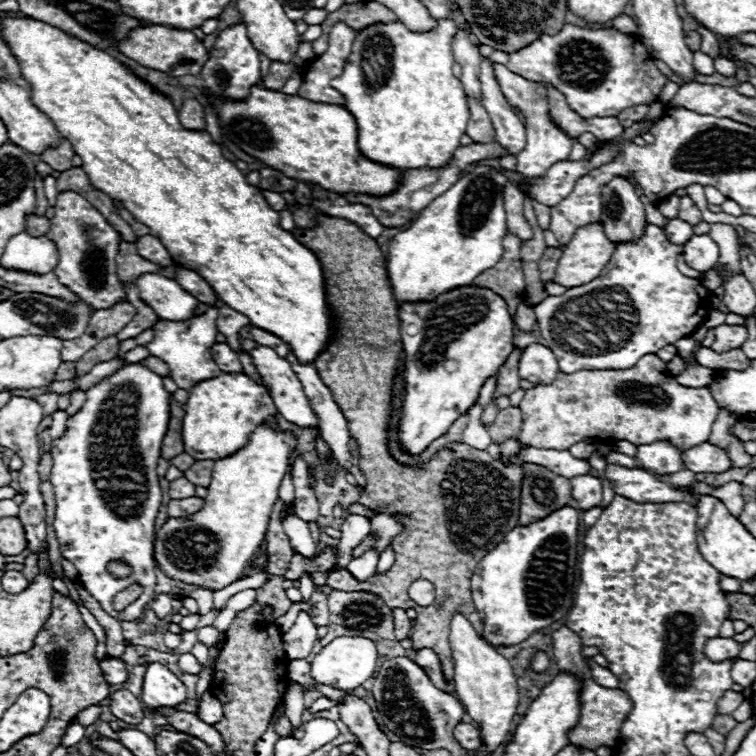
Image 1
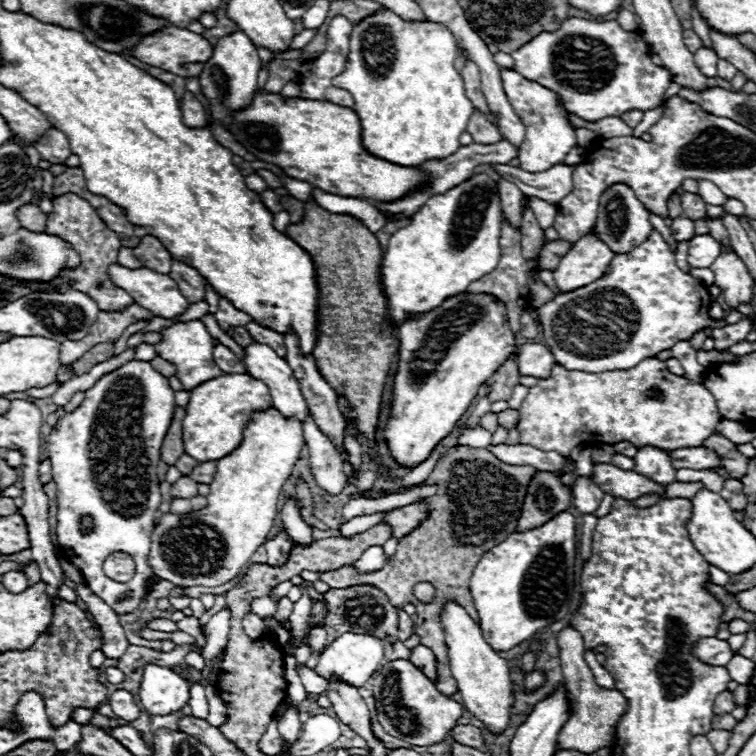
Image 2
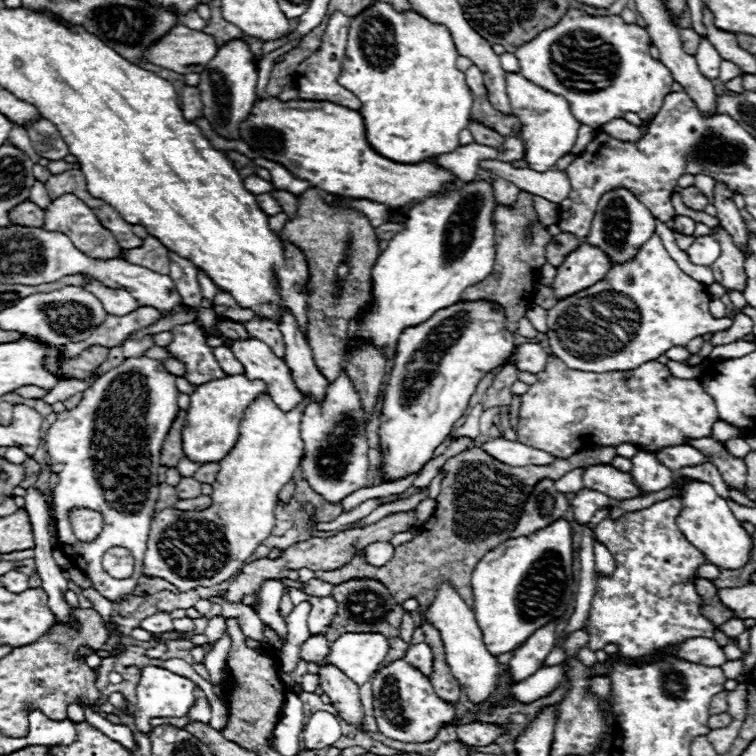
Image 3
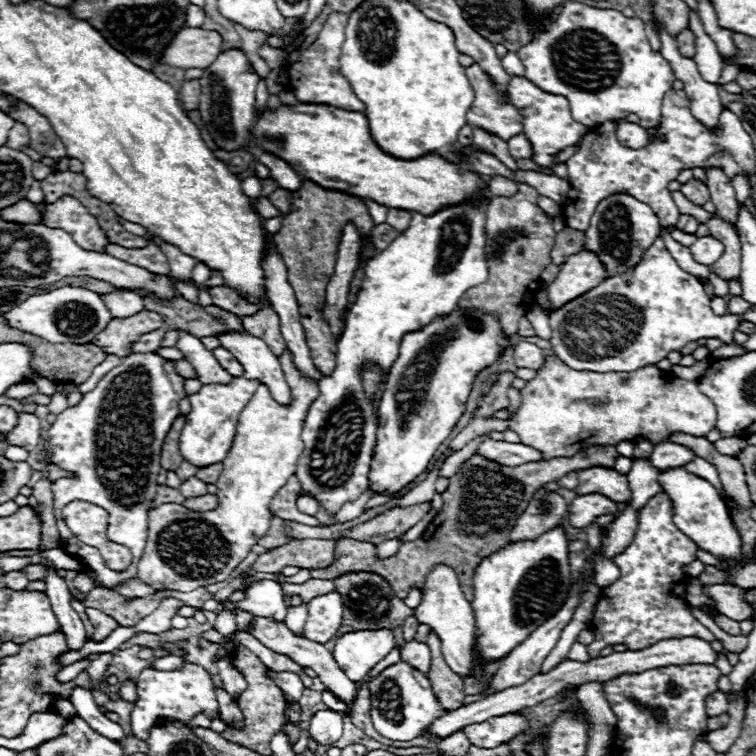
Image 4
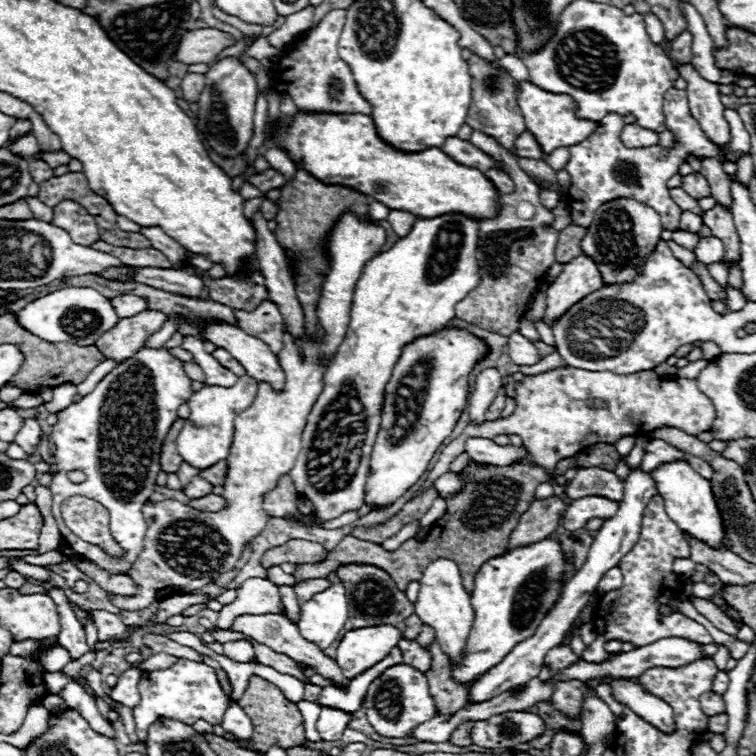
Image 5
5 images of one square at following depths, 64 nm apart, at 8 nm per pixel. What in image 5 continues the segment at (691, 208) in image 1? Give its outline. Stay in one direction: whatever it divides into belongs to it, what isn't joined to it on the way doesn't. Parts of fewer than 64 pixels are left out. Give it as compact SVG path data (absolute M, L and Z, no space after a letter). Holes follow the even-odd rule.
M690 174L682 180L682 188L688 196L700 200L700 198L706 198L710 196L710 186L708 186L708 180L702 176L702 174Z

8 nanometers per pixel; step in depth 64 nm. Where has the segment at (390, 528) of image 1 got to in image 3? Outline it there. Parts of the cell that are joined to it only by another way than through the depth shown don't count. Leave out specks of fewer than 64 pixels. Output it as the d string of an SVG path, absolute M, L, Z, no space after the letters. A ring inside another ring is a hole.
M422 500L416 508L414 508L414 512L416 512L416 522L412 524L412 528L416 528L416 526L420 526L420 524L424 524L432 514L434 514L434 508L436 508L436 502L434 500Z

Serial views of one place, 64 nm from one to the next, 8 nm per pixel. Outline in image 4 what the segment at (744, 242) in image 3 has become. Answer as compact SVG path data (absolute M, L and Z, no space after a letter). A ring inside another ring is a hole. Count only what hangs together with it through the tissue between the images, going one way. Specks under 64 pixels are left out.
M706 170L708 174L708 188L710 188L710 200L714 202L718 216L722 220L728 220L728 224L732 224L736 228L736 220L738 220L738 202L734 198L734 188L732 182L724 176L724 172L720 170Z

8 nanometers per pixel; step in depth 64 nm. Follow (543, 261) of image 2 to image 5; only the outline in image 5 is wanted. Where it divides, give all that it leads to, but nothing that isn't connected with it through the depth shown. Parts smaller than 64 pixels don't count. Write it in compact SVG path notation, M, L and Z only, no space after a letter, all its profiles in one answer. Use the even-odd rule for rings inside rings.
M568 226L560 232L560 238L558 238L558 246L556 246L556 260L558 262L568 262L570 258L578 256L580 254L580 240L584 238L586 230L580 228L580 226Z

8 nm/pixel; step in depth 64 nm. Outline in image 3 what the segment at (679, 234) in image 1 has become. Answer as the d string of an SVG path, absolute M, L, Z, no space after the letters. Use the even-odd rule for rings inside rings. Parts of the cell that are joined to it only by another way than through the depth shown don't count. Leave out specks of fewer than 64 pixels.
M676 216L674 218L674 230L684 234L684 236L692 236L694 234L694 228L696 228L696 222L688 216Z

